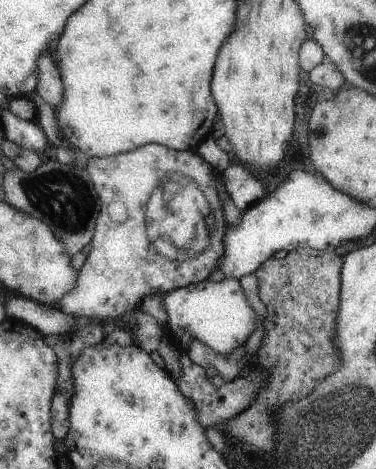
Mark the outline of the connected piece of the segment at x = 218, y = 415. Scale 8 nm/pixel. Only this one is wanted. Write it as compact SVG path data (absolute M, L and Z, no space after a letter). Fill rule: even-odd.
M180 356L179 366L182 371L182 376L180 376L178 380L174 379L174 384L176 384L178 392L192 404L194 414L196 414L196 422L198 422L204 430L213 424L220 425L226 418L232 418L234 415L241 413L248 404L252 402L252 398L256 396L256 392L266 384L266 376L262 374L262 370L258 370L255 367L255 369L253 369L251 373L246 374L244 378L234 378L228 381L228 384L218 386L218 388L212 390L212 394L208 394L208 398L206 398L206 394L204 394L202 388L198 388L198 386L194 386L192 390L188 388L188 360L186 360L186 356Z

